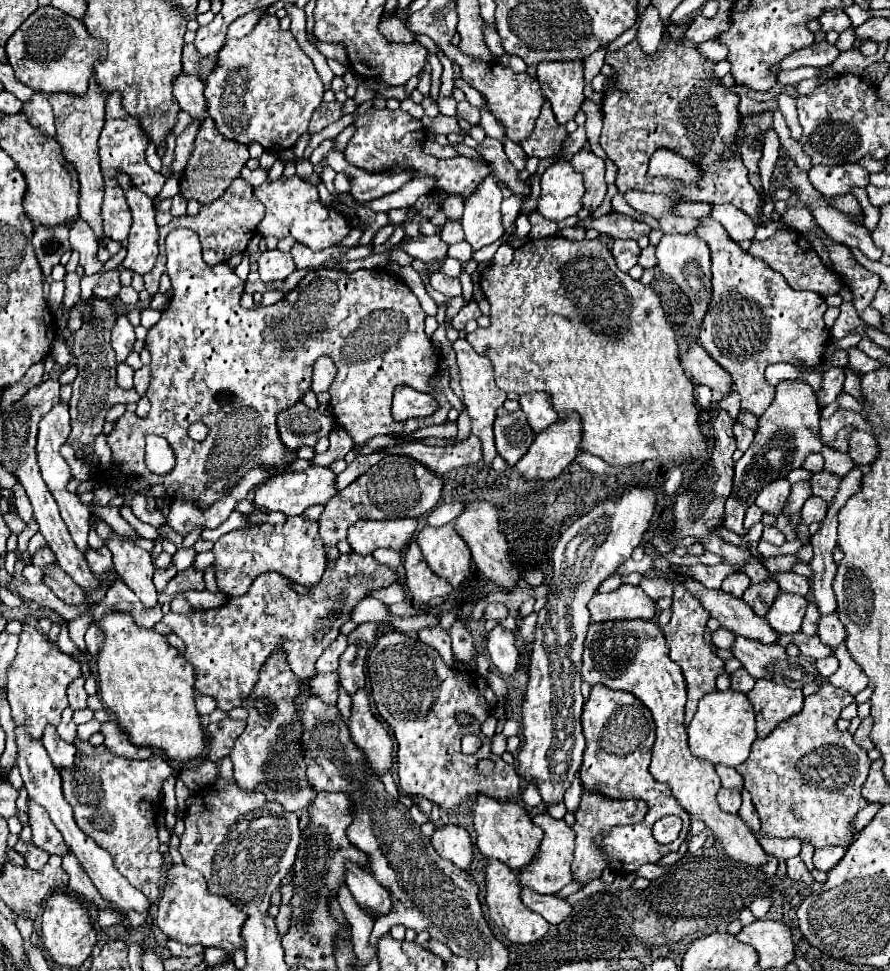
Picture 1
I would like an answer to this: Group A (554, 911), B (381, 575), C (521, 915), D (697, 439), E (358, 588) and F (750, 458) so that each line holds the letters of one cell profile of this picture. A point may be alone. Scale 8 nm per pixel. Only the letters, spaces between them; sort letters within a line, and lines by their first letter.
A
B E
C
D
F

